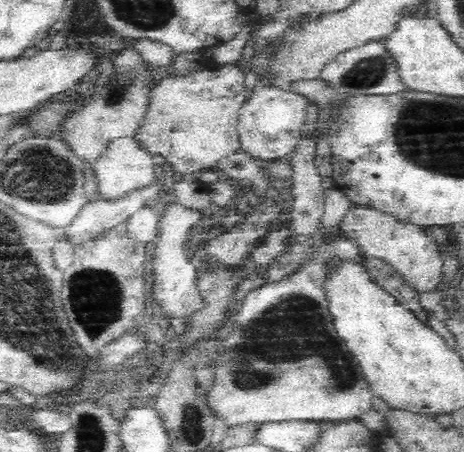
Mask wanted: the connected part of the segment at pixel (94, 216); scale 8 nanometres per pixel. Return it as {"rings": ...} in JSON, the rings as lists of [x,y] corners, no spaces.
{"rings":[[[157,182],[153,187],[144,191],[132,192],[128,198],[118,199],[117,202],[108,203],[104,199],[86,202],[82,210],[74,217],[74,220],[66,227],[66,232],[72,237],[76,245],[102,233],[111,225],[118,224],[120,220],[126,220],[134,214],[142,202],[146,202],[154,192],[158,190]]]}

